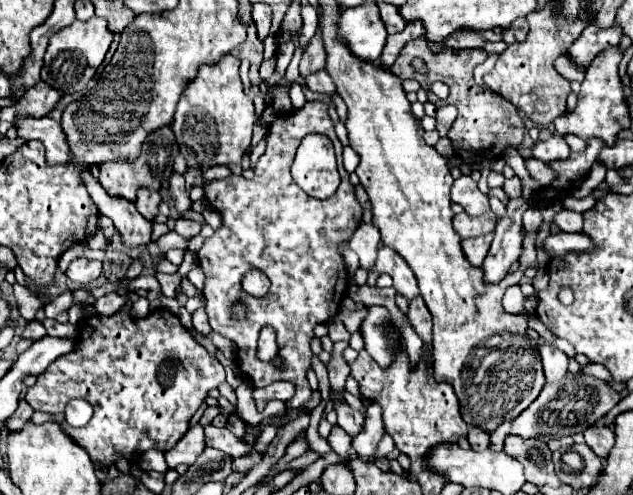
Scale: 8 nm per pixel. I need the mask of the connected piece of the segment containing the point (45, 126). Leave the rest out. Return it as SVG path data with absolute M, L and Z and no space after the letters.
M50 117L40 119L24 119L16 123L18 135L26 141L38 139L46 147L46 161L48 165L66 165L70 163L70 145L66 139L66 133L62 131L60 123Z

